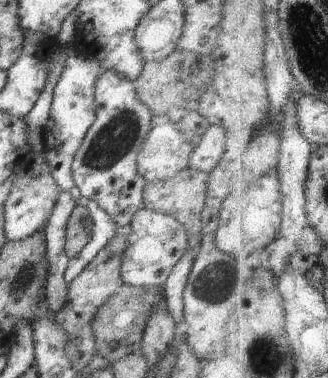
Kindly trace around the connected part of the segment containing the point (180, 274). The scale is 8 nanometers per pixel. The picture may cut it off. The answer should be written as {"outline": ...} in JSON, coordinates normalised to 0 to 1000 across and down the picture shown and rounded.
{"outline":[[[567,661],[540,690],[540,698],[527,704],[494,759],[509,820],[515,820],[515,831],[521,831],[521,841],[527,841],[534,857],[546,857],[546,852],[561,847],[558,772],[570,759],[595,680],[598,675],[588,672],[588,661]]]}

